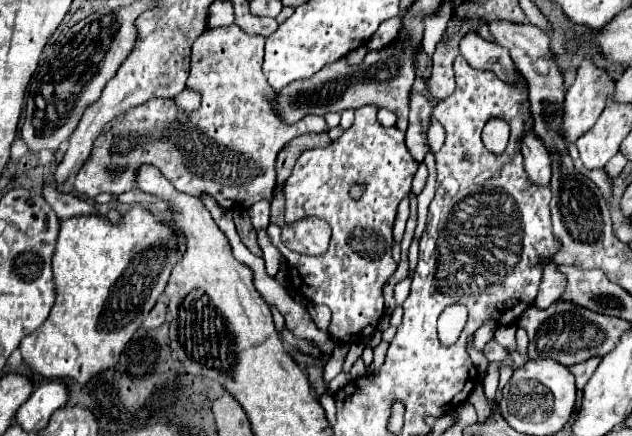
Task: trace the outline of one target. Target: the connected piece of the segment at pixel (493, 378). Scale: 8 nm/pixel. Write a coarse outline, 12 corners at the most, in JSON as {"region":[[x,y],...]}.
{"region":[[490,363],[484,379],[484,395],[488,401],[496,397],[498,389],[498,367],[510,365],[504,363]]}

